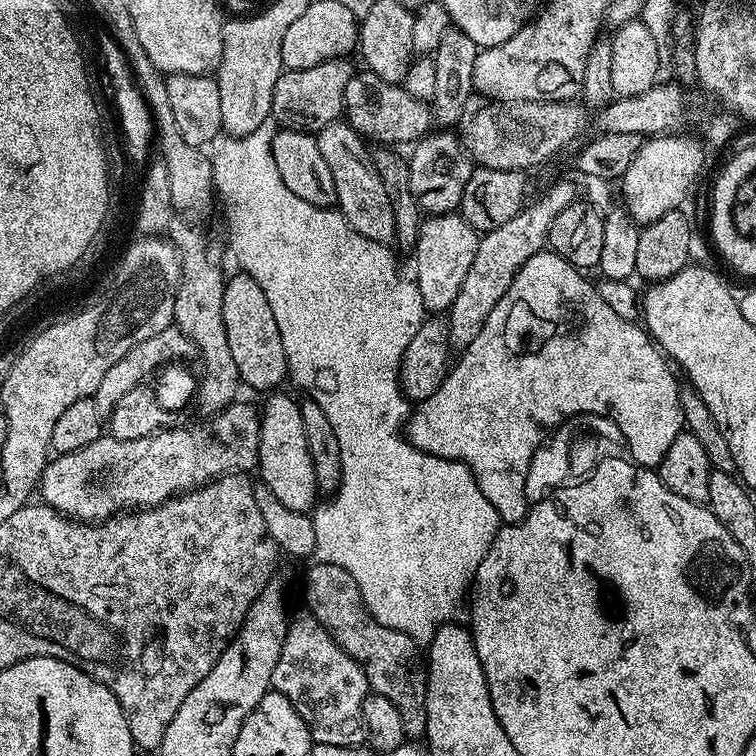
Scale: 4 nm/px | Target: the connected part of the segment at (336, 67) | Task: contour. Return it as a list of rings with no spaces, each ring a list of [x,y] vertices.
[[[348,58],[327,60],[318,66],[281,72],[274,86],[271,119],[280,128],[292,128],[295,132],[312,132],[326,127],[333,115],[332,104],[343,105],[346,84],[354,74],[350,61]]]

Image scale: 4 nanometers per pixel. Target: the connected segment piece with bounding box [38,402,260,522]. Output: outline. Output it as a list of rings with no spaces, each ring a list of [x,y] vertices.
[[[240,403],[229,404],[211,418],[204,418],[201,424],[194,425],[192,429],[183,426],[166,427],[150,436],[133,440],[119,440],[111,434],[102,434],[96,439],[96,446],[87,444],[73,452],[59,453],[44,466],[38,485],[39,499],[49,508],[58,504],[61,516],[81,522],[103,522],[133,510],[155,508],[177,494],[190,492],[221,476],[251,473],[260,450],[260,421],[257,409],[255,412],[250,405]]]

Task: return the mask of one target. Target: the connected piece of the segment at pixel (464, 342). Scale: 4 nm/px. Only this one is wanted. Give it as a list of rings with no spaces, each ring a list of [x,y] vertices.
[[[560,180],[545,190],[544,196],[520,209],[518,215],[510,218],[510,222],[502,222],[494,230],[483,233],[478,246],[478,254],[474,254],[474,263],[462,281],[462,290],[458,290],[458,298],[454,298],[452,307],[446,313],[448,322],[448,342],[453,349],[463,350],[482,334],[482,326],[486,326],[486,318],[490,318],[490,310],[498,306],[498,298],[510,290],[510,282],[528,259],[534,254],[545,251],[550,234],[550,226],[554,226],[554,218],[566,210],[566,206],[577,203],[576,188],[568,180]]]

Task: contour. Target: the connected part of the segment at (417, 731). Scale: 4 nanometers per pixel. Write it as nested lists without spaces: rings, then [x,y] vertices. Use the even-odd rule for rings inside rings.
[[[313,563],[313,568],[304,576],[304,600],[308,603],[307,611],[328,633],[350,654],[352,663],[357,664],[366,674],[368,687],[372,692],[382,694],[382,698],[390,698],[394,706],[398,706],[398,714],[402,714],[402,726],[404,735],[408,738],[420,738],[426,730],[426,686],[428,685],[428,669],[422,648],[417,641],[410,639],[406,634],[394,630],[390,626],[382,626],[370,614],[370,610],[364,605],[362,594],[358,590],[358,582],[342,570],[342,566],[333,564]]]

